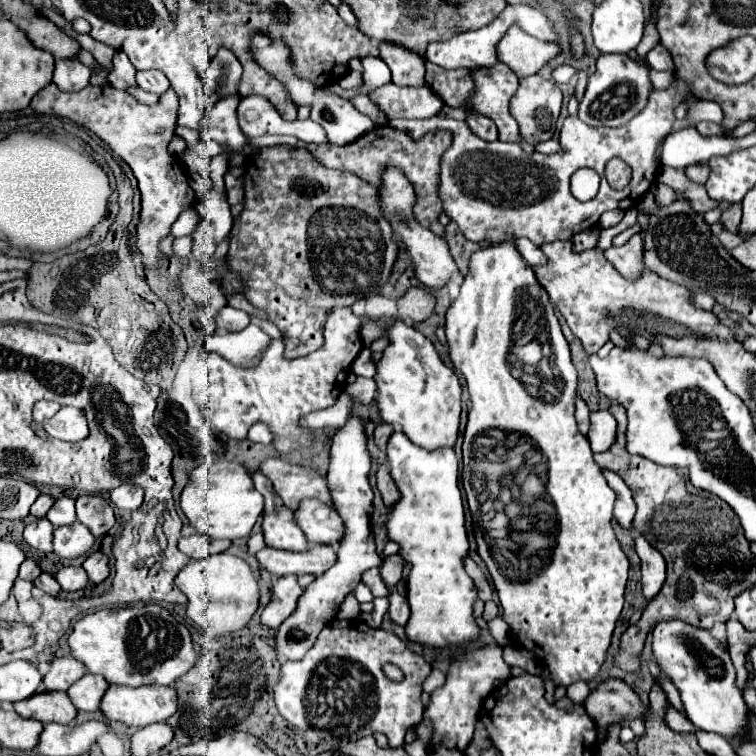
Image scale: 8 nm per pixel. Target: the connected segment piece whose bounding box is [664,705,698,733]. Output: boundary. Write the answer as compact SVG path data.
M668 705L668 709L666 709L666 713L664 713L664 721L666 721L666 725L670 727L670 729L674 729L676 733L696 733L698 729L676 709L676 707L672 707L672 705Z

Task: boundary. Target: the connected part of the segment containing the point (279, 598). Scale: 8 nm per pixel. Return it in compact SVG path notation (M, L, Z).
M294 575L278 579L272 587L272 599L260 615L262 623L266 627L278 631L278 627L284 623L284 619L288 619L294 613L296 601L300 595L302 595L302 587L298 585Z

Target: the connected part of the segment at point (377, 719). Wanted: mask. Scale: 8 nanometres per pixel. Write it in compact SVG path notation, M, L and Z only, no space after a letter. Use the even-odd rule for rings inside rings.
M334 619L322 629L316 645L306 653L304 659L288 661L282 665L282 679L274 687L274 701L280 715L290 725L302 731L306 729L328 731L336 737L336 747L338 747L338 733L342 739L348 741L356 741L374 733L384 733L390 739L390 747L402 747L406 731L422 721L424 705L420 701L420 695L422 695L422 683L428 677L428 673L430 665L424 661L424 657L410 651L408 645L402 639L398 639L392 631L372 629L360 619L352 621ZM384 663L398 665L404 671L404 681L394 683L386 679L382 673Z

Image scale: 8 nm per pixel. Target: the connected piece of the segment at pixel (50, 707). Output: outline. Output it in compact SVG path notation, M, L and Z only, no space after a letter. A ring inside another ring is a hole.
M38 693L30 701L16 701L14 711L24 719L36 719L40 723L70 725L76 717L76 707L66 693Z

